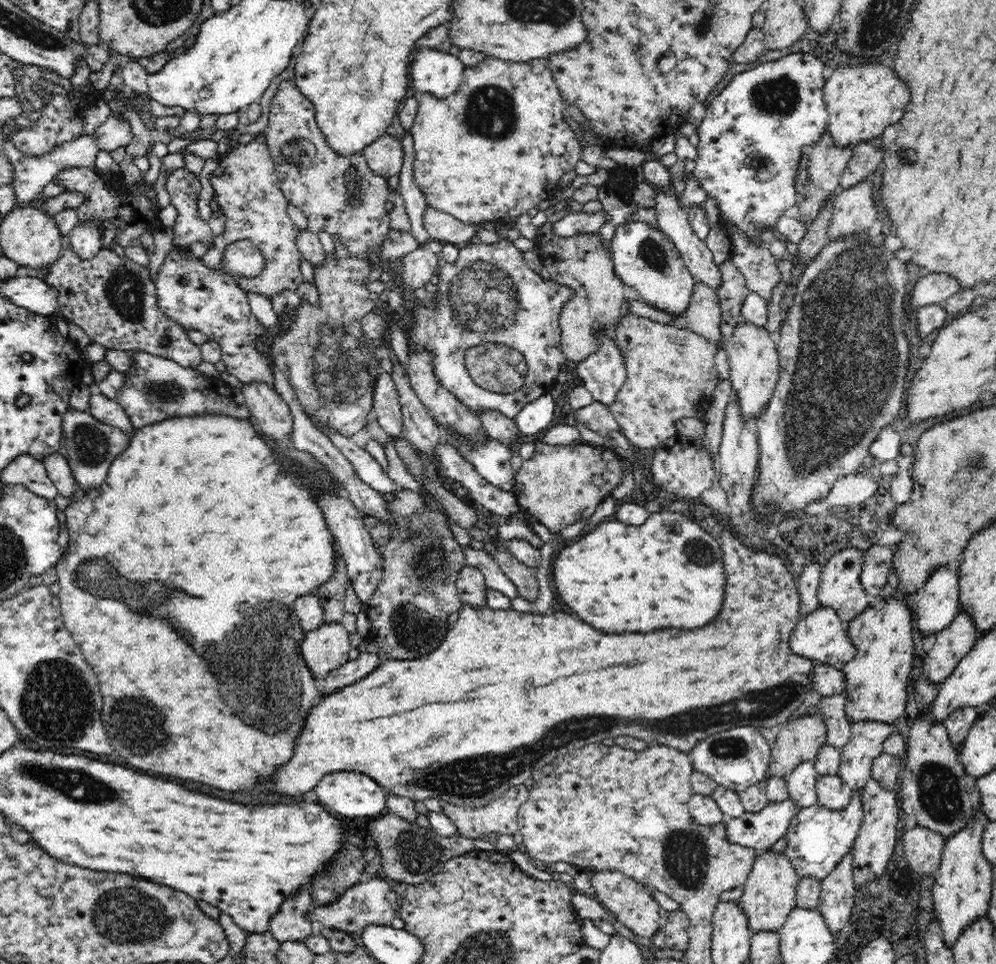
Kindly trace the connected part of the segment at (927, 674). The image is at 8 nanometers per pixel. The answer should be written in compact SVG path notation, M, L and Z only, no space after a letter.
M960 612L956 618L936 636L936 643L924 658L919 671L929 684L942 684L956 665L972 650L979 638L974 623Z

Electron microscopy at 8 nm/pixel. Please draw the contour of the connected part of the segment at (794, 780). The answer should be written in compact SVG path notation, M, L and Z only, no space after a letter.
M804 761L798 765L786 778L789 799L801 809L817 805L816 767L814 761Z

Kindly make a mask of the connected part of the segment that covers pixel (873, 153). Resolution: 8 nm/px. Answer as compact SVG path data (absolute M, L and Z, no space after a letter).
M881 136L854 146L852 156L840 179L840 189L850 188L866 179L878 167L882 166L883 158Z

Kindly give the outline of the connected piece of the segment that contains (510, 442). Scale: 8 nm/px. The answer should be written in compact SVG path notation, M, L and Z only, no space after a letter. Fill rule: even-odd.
M488 410L488 412L484 412L478 417L486 433L488 433L488 437L502 442L505 446L518 446L530 439L530 437L519 432L513 419L495 410ZM518 434L522 436L517 438Z

